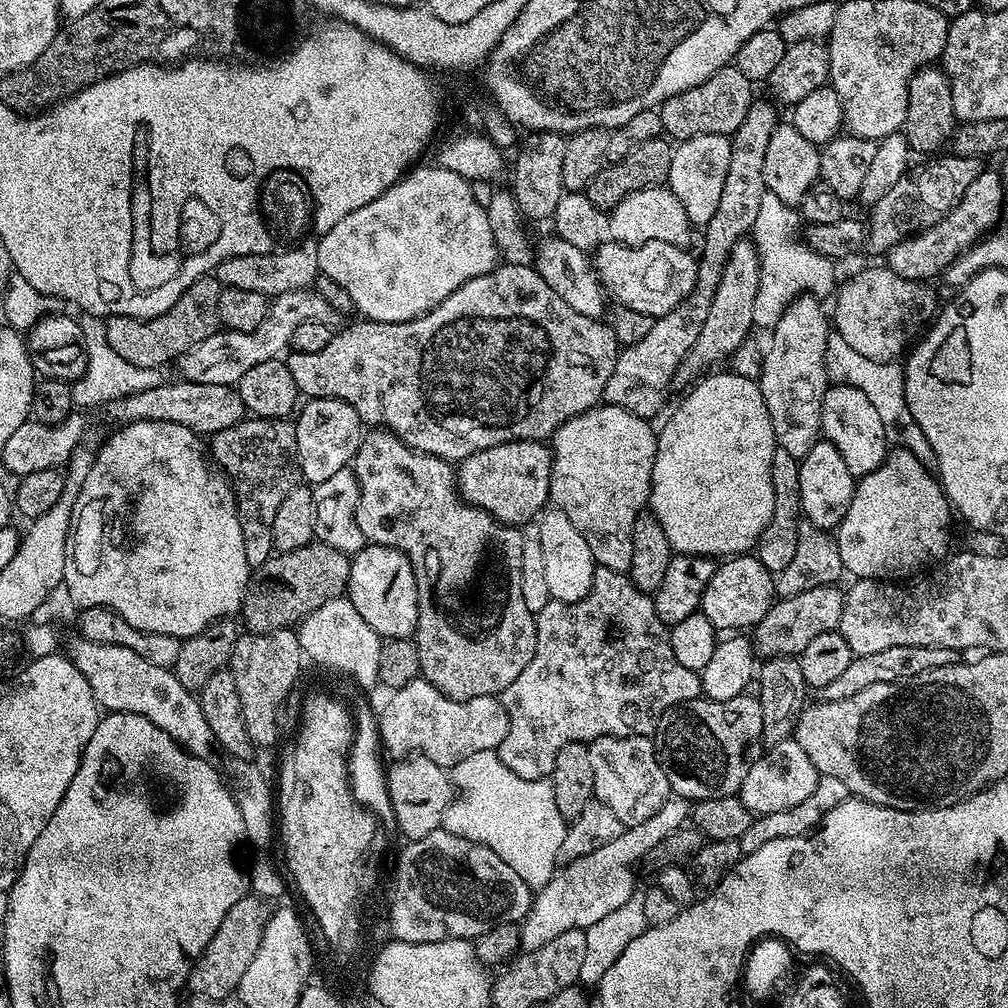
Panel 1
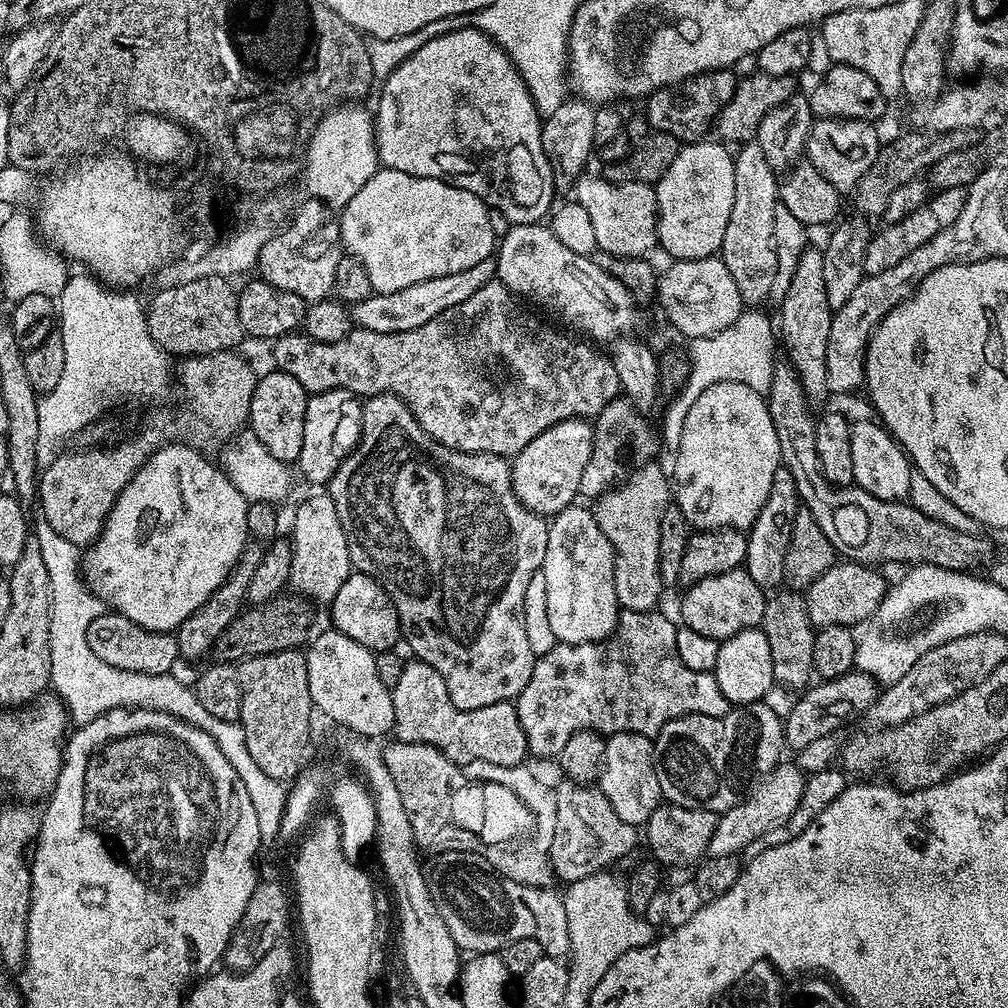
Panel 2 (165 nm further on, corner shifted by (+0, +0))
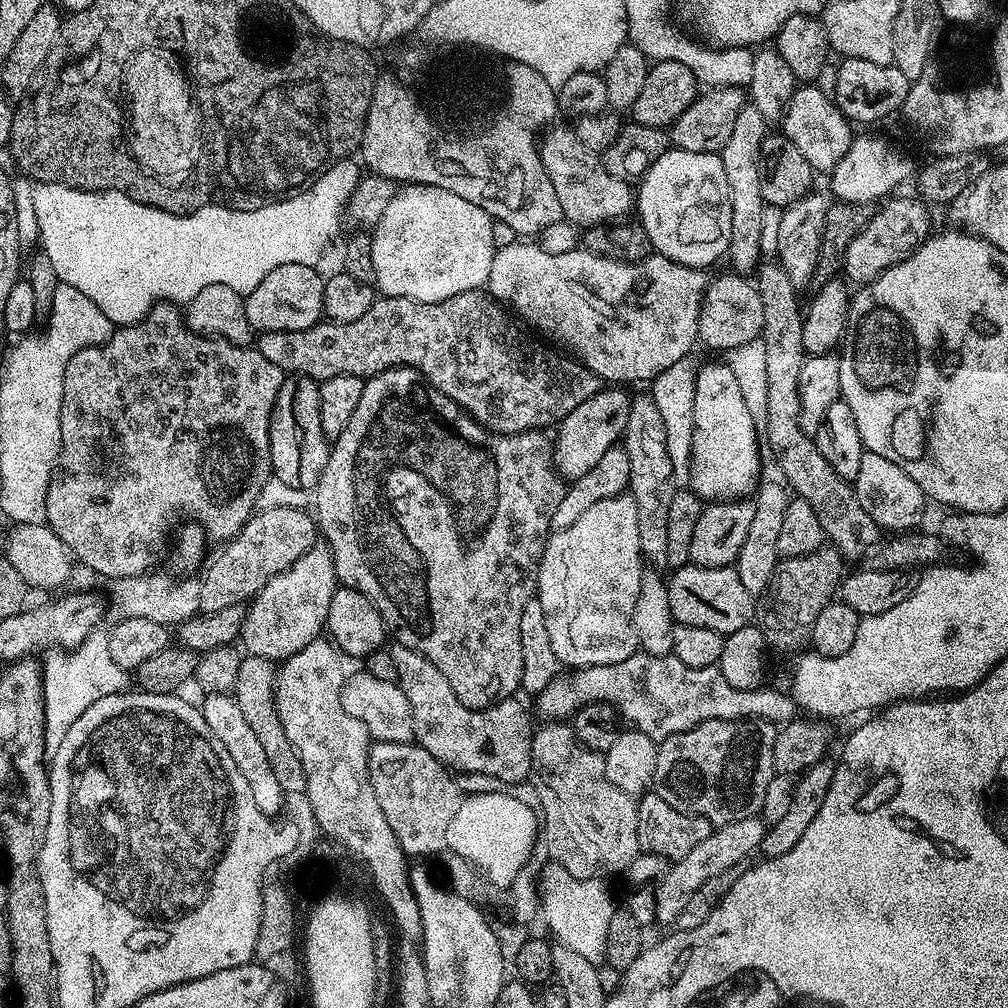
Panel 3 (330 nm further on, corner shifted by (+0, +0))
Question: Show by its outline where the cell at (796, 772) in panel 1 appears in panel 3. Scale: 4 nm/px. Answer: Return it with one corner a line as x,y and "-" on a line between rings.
759,815
750,818
735,820
729,824
719,825
709,836
706,842
698,842
686,858
675,861
669,867
666,878
662,878
662,886
658,886
656,895
656,924
675,925
679,921
686,902
703,889
707,880
715,876
721,876
730,866
734,866
739,860
748,860
751,852
759,849
766,831
766,824

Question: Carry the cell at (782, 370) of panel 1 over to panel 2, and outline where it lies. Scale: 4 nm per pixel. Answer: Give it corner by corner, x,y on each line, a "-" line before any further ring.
806,247
801,257
798,258
797,268
794,270
793,277
790,278
790,286
785,292
784,300
778,304
778,310
780,310
778,332
781,337
784,335
784,348
788,351
786,360
796,372
808,398
825,395
828,392
828,383
826,382
826,342
830,338
830,322
832,321
834,310
826,302
825,283
822,280
822,260
823,254
819,247

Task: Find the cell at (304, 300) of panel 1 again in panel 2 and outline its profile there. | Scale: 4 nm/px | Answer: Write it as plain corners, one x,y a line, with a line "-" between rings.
489,258
478,262
478,266
470,266
470,270
462,270
447,278
426,278
426,282
414,282
414,286
406,286
402,290
373,293
362,303
351,305
352,323
355,327
375,333
404,333
406,330
418,329
430,322
431,318
460,305
470,298
470,294
482,290
482,286
489,284
495,275
495,259

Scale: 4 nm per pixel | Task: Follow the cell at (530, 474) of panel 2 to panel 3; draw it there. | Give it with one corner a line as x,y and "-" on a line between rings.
620,386
601,387
600,391
586,398
586,402
570,410
570,414
566,414
560,421
555,429
552,462
565,481
577,480
586,474
586,470
594,470
602,454
621,443
632,405
632,396
624,392
627,391

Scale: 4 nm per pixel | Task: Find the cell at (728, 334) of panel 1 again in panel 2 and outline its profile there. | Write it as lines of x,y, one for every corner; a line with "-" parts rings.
745,143
734,156
734,206
730,210
730,222
726,222
726,235
722,238
718,256
726,270
730,270
730,278
734,278
734,286
738,286
738,294
748,306
760,306
770,294
778,261
774,240
777,203
777,173
766,162
762,146

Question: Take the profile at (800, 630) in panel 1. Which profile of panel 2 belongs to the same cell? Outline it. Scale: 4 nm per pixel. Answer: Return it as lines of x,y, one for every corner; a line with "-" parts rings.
838,562
818,582
814,582
806,590
808,617
817,629
826,626
842,625
852,628
863,620
875,617
880,610
880,604
889,595
890,584
884,581
884,576
875,567
855,562

